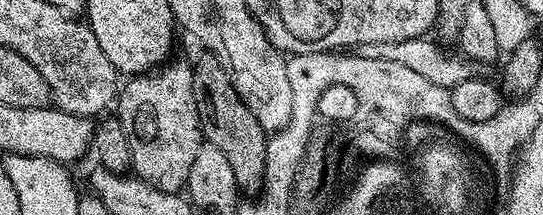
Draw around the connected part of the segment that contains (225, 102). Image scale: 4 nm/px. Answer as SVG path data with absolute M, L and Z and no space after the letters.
M200 53L199 59L193 62L193 96L197 96L199 128L204 139L217 148L229 159L233 167L233 176L237 176L240 191L247 196L255 196L263 189L263 177L267 167L268 131L257 124L257 116L245 108L245 100L237 96L237 88L229 80L229 72L212 54Z

